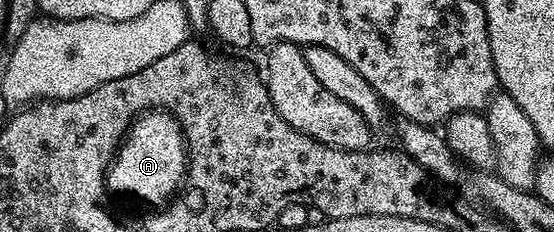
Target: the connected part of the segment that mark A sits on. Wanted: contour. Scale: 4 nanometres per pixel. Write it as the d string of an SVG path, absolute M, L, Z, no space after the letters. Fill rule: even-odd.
M148 110L140 114L132 122L127 134L115 152L115 159L107 170L107 189L112 195L124 194L127 198L136 198L144 202L147 208L162 208L175 197L187 173L187 143L183 136L183 128L172 114L165 110Z

